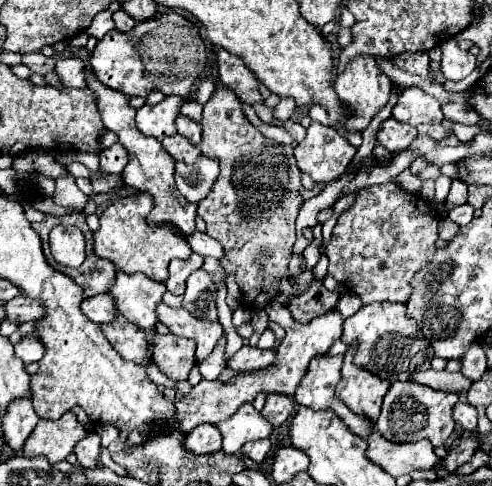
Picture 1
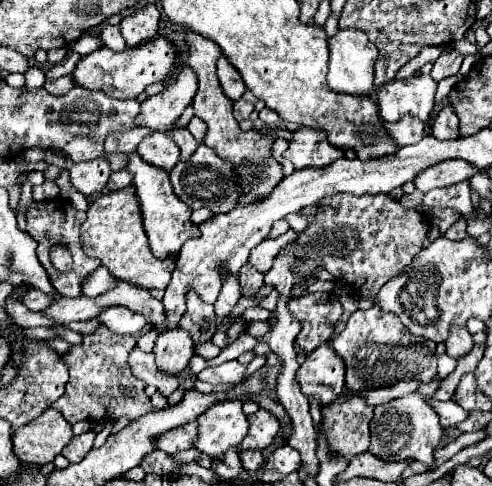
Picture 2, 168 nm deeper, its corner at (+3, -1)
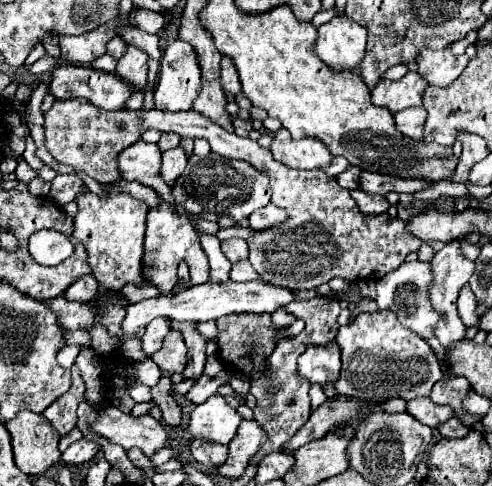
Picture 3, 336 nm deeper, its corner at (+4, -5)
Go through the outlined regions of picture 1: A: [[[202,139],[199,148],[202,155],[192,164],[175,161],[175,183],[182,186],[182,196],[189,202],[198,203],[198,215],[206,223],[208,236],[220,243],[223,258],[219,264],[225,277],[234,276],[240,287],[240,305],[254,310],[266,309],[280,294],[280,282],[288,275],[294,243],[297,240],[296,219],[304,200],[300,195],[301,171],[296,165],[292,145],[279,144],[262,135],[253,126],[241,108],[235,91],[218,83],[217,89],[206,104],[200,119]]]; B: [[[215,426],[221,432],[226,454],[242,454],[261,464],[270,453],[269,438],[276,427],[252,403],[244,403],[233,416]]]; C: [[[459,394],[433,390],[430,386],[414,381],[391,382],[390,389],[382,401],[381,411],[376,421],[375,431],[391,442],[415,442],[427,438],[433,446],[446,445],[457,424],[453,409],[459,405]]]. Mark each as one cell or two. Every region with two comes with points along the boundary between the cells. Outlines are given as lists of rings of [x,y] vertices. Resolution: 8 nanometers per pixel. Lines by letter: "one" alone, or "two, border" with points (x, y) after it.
A: two, border (202, 155), (214, 157), (218, 162), (219, 169), (211, 188), (199, 203)
B: two, border (268, 439), (261, 438), (247, 441), (239, 448), (238, 453)
C: one

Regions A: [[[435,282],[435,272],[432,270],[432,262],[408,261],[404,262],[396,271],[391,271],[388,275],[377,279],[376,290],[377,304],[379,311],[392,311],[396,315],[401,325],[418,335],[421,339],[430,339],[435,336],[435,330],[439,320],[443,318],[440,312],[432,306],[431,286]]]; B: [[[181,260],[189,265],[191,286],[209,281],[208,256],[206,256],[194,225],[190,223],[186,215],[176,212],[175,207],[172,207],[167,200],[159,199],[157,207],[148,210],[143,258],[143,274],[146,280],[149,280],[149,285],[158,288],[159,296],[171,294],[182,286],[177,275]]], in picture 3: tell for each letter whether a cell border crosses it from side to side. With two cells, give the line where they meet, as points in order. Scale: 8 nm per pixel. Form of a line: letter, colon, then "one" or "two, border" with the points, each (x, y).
A: one
B: one

